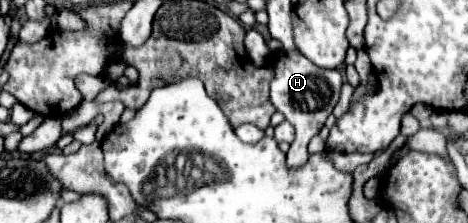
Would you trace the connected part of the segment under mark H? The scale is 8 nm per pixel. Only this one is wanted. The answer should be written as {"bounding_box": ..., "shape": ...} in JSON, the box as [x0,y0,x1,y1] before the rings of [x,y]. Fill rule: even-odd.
{"bounding_box":[270,49,342,167],"shape":[[[280,49],[278,53],[274,53],[270,57],[270,63],[276,69],[276,77],[270,85],[270,99],[274,107],[286,117],[286,121],[290,121],[296,129],[296,139],[288,151],[288,167],[300,167],[308,159],[308,151],[306,151],[308,141],[320,133],[326,117],[332,113],[334,105],[340,99],[342,73],[338,69],[316,67],[302,53],[286,51],[286,49]]]}

